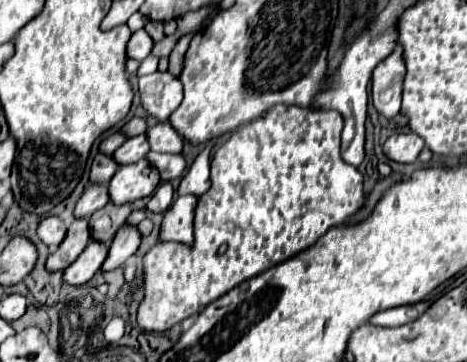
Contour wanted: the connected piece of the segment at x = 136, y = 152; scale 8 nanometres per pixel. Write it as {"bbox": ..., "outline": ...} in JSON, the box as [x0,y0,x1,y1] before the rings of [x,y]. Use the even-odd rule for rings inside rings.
{"bbox":[112,134,150,166],"outline":[[[140,134],[140,136],[128,138],[128,140],[112,154],[112,158],[114,158],[120,166],[124,166],[124,164],[134,164],[134,162],[142,160],[142,158],[148,154],[148,150],[150,150],[148,140],[146,140],[144,134]]]}

